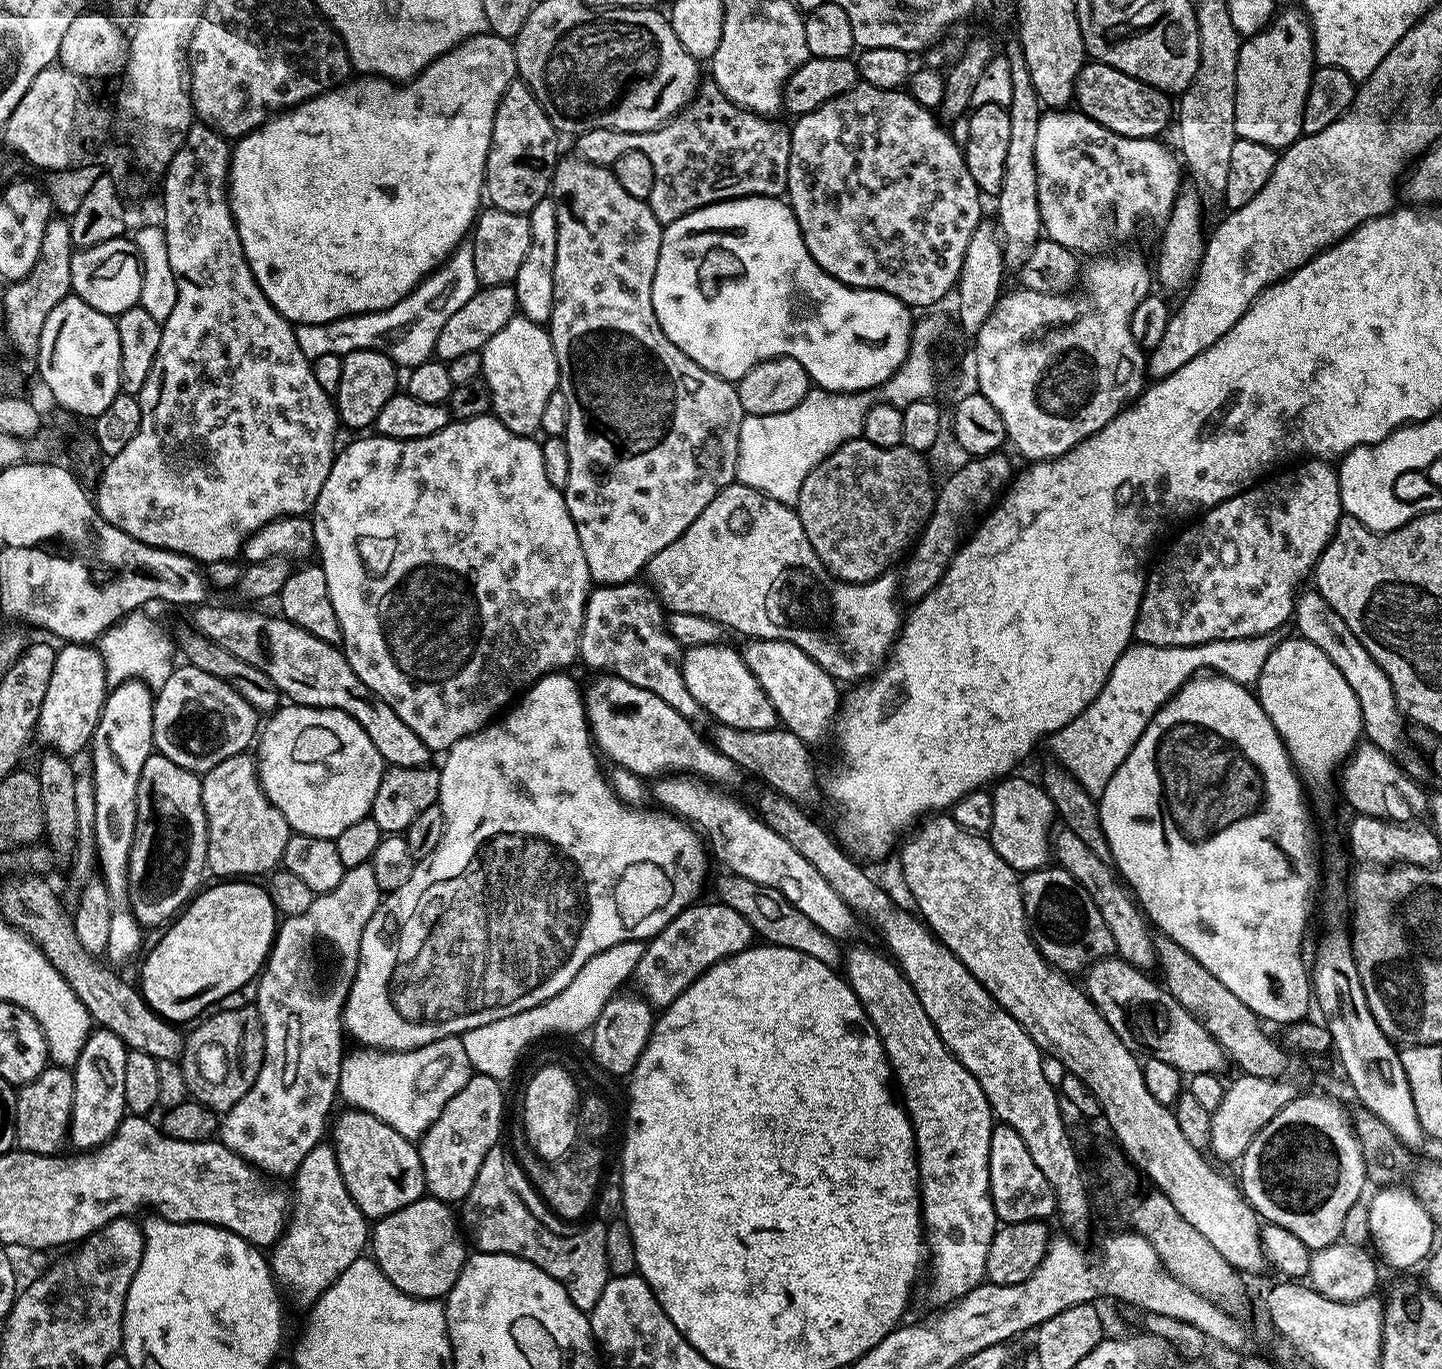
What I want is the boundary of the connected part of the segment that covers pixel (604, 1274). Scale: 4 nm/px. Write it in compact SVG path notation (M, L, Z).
M497 1146L486 1154L470 1194L462 1201L462 1224L471 1243L473 1240L479 1251L510 1254L538 1266L564 1287L578 1310L590 1314L610 1279L605 1221L565 1222L553 1218L552 1209L536 1193L515 1155L505 1148Z

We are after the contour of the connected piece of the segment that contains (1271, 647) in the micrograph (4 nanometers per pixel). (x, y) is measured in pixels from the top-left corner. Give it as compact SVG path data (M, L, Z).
M1287 627L1275 628L1273 632L1258 634L1250 638L1211 640L1194 646L1150 646L1133 642L1114 662L1106 686L1086 706L1078 718L1074 718L1062 730L1052 733L1050 743L1057 761L1083 786L1090 795L1099 798L1110 782L1114 770L1130 754L1130 750L1142 738L1146 726L1158 714L1158 710L1175 692L1200 673L1224 676L1245 686L1259 685L1262 666L1266 658L1274 654L1282 641L1289 639Z

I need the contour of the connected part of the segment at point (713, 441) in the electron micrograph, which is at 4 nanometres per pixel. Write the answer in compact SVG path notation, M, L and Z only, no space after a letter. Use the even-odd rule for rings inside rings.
M575 154L565 155L557 159L556 168L552 172L550 198L556 203L558 214L558 258L554 262L554 310L546 327L552 335L554 354L560 367L560 386L558 391L566 398L568 407L568 428L563 437L570 454L570 478L566 478L564 501L566 510L570 510L570 518L574 522L574 530L578 530L578 542L582 546L582 554L586 554L588 575L597 585L627 584L635 581L636 576L645 571L648 563L658 554L658 550L666 550L670 542L674 542L688 529L690 522L714 502L722 489L736 480L736 463L738 462L738 438L740 427L746 413L742 410L742 402L738 402L738 390L731 380L723 380L710 370L698 366L658 326L658 318L654 314L652 287L654 274L658 266L660 253L660 233L662 226L658 218L654 218L652 205L646 200L633 198L614 178L611 167L603 164L591 164L581 160Z

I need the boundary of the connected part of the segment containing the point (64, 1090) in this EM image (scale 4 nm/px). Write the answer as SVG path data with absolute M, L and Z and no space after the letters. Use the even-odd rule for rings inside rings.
M49 1066L19 1089L16 1098L16 1143L21 1152L55 1156L69 1139L71 1106L74 1105L74 1076L67 1067Z

